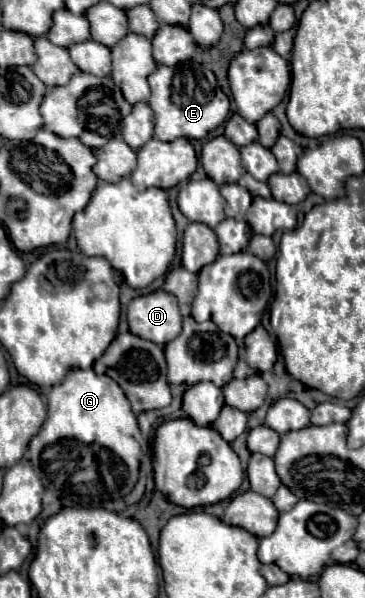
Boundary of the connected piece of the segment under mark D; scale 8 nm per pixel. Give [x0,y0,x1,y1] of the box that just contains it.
[128,290,182,344]

